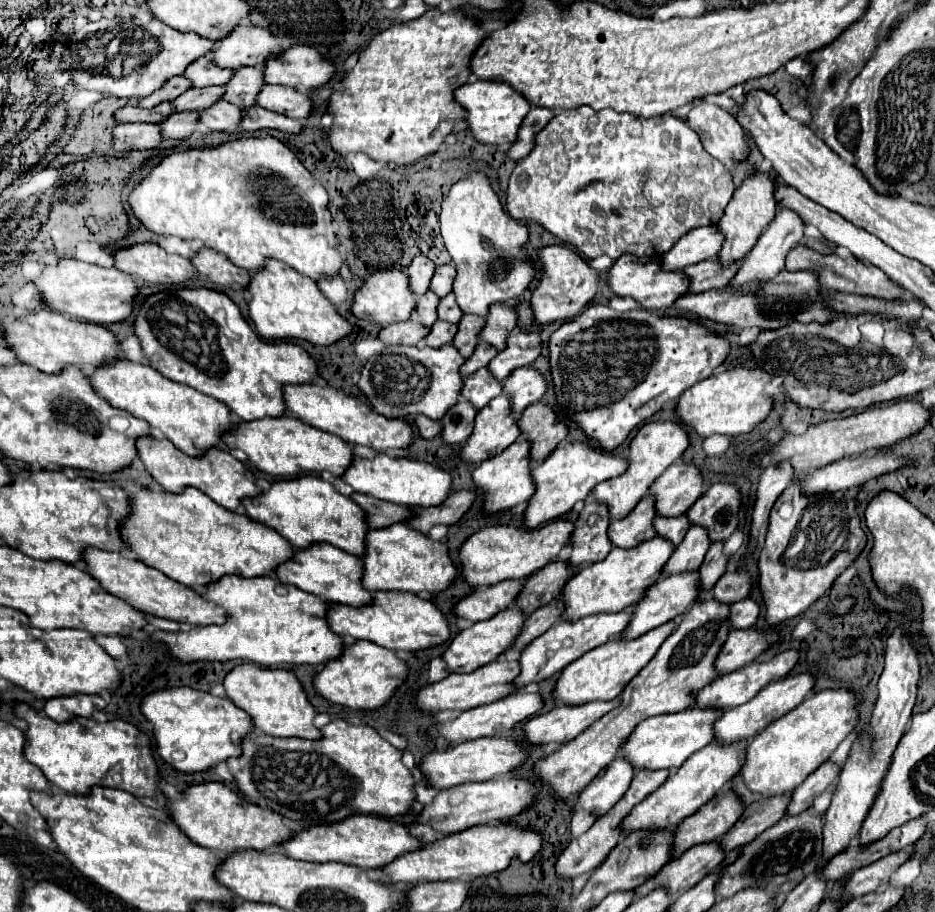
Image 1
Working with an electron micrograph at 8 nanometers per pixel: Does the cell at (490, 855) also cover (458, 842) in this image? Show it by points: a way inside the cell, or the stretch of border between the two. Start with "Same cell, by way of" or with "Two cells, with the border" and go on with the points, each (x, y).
Same cell, by way of (475, 853)

